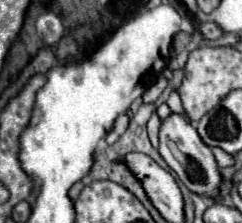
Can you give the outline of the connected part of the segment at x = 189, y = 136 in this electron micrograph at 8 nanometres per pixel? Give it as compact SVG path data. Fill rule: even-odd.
M170 113L170 117L162 119L162 125L160 125L160 145L158 145L158 153L162 155L162 159L168 163L168 167L172 171L176 171L176 175L180 177L180 181L196 195L202 195L202 197L212 197L216 195L218 191L218 185L222 183L222 177L220 177L220 171L218 171L218 165L216 165L216 159L210 151L210 147L206 147L198 133L196 133L196 127L192 127L192 123L180 115L180 113Z

